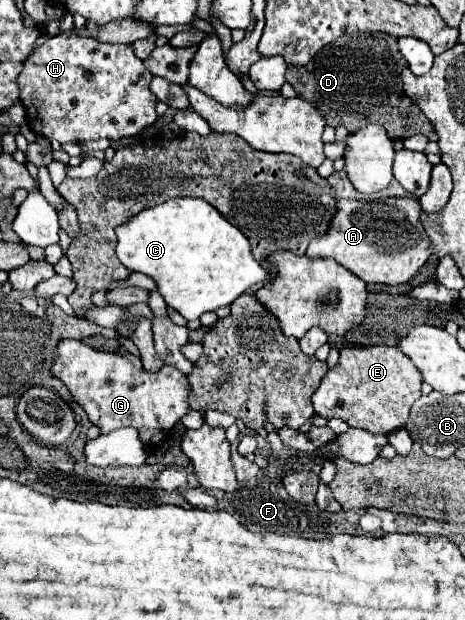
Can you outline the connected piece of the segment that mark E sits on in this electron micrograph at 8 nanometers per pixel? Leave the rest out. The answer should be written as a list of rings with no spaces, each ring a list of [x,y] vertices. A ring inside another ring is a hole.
[[[350,346],[340,350],[340,362],[322,378],[318,390],[312,394],[312,406],[314,414],[326,420],[340,418],[354,428],[366,428],[374,434],[390,434],[406,424],[410,406],[420,398],[420,386],[422,376],[418,376],[418,370],[410,364],[410,358],[402,356],[396,346]]]

